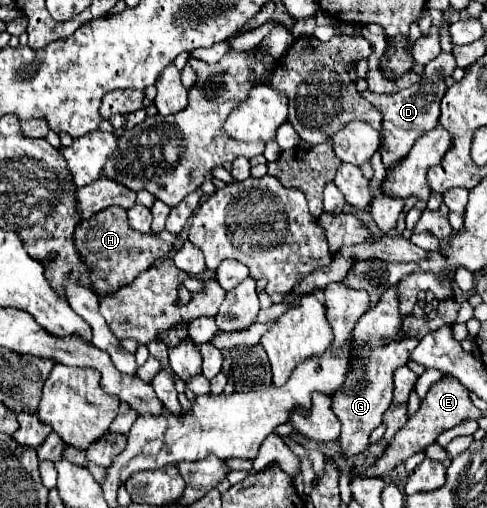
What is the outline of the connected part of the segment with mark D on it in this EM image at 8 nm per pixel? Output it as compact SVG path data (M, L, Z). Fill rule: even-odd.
M440 51L440 55L436 59L426 63L422 79L418 81L418 85L414 83L408 89L402 89L398 93L388 93L388 95L376 95L372 91L362 91L362 97L366 97L370 103L374 103L384 113L384 125L382 127L388 131L384 147L380 149L384 167L390 167L392 163L402 159L410 151L414 141L436 125L436 121L440 117L440 101L448 89L446 77L450 77L454 69L456 69L454 53Z

